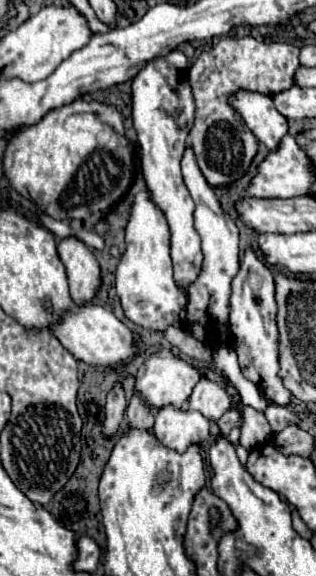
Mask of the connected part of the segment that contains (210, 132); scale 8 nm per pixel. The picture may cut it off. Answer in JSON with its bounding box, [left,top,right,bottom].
[187,37,299,187]

